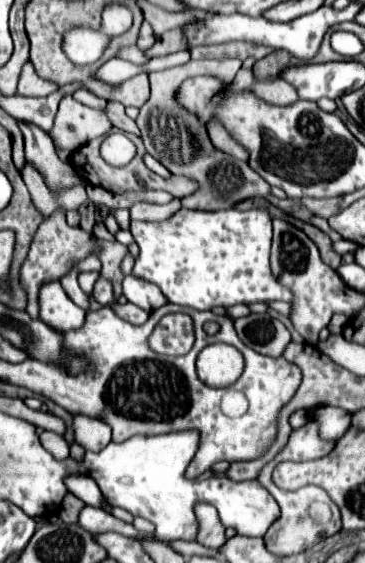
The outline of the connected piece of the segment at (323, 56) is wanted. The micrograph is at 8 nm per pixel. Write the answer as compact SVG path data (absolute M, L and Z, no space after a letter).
M332 27L325 34L320 45L319 53L317 53L317 57L315 57L315 59L311 59L311 63L329 63L332 61L340 61L341 55L337 55L337 53L335 53L335 51L331 48L330 44L330 38L335 29L335 27Z

